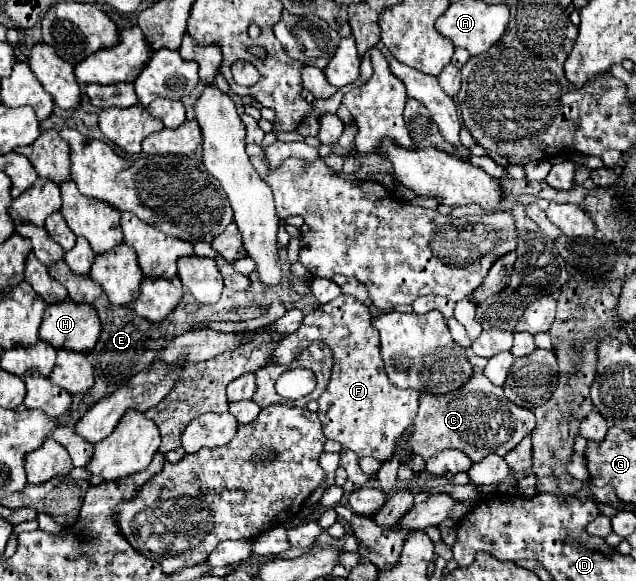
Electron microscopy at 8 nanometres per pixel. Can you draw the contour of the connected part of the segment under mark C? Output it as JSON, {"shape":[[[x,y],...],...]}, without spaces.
{"shape":[[[475,373],[471,381],[449,395],[435,397],[423,393],[413,425],[415,431],[411,433],[409,447],[423,459],[445,449],[459,449],[469,455],[471,461],[479,461],[489,453],[505,457],[511,449],[515,449],[523,437],[533,433],[535,415],[533,411],[511,403],[503,395],[503,389],[495,387],[483,373]]]}

